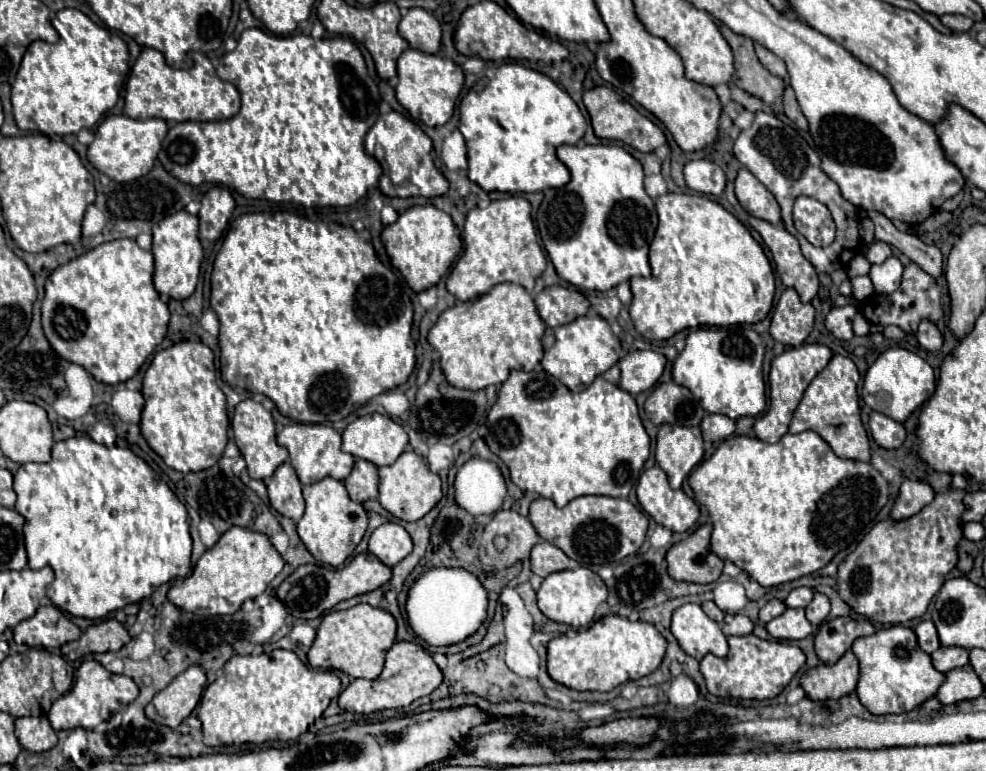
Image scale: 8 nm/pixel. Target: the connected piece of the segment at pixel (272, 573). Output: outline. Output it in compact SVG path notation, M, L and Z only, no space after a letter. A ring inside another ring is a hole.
M232 527L198 559L190 577L170 587L168 599L184 611L210 607L210 615L232 615L246 599L262 595L282 567L284 561L266 535L244 527Z

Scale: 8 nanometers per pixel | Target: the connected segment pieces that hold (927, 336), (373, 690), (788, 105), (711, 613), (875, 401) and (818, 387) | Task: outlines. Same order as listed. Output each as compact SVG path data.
M922 321L918 331L916 331L916 337L920 341L920 345L928 351L938 351L942 347L942 333L938 331L938 327L932 323L932 321Z
M394 643L386 653L384 671L378 679L354 679L342 693L340 693L340 707L350 713L374 713L382 709L398 709L406 707L412 701L430 695L442 683L442 671L434 663L432 655L424 651L416 643Z
M786 85L786 91L784 91L784 113L790 121L794 121L800 129L808 129L808 121L806 117L802 115L800 107L798 107L798 101L794 97L794 91L790 85Z
M704 601L704 603L702 603L702 609L704 609L704 613L706 613L710 619L714 619L716 623L722 623L724 611L720 611L714 601Z
M894 347L894 349L886 349L870 365L870 369L864 377L862 399L874 411L880 411L880 413L892 417L894 421L904 423L912 415L914 409L918 409L924 401L930 399L934 389L936 389L936 377L934 377L932 367L916 353L902 349L902 347Z
M834 355L830 363L808 385L800 405L794 411L790 433L802 433L808 429L816 431L838 457L870 461L870 441L860 421L860 405L858 405L858 391L856 391L858 381L860 375L854 361L842 355Z

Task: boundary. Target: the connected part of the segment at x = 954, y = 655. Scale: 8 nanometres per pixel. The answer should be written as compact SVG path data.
M940 647L930 657L932 657L932 665L940 673L948 673L948 671L968 663L968 651L962 647Z

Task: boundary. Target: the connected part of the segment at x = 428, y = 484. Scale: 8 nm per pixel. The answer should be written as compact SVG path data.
M414 451L402 453L394 465L380 467L380 483L378 483L378 501L380 505L402 521L418 521L422 519L442 497L440 477L430 473L424 459Z

